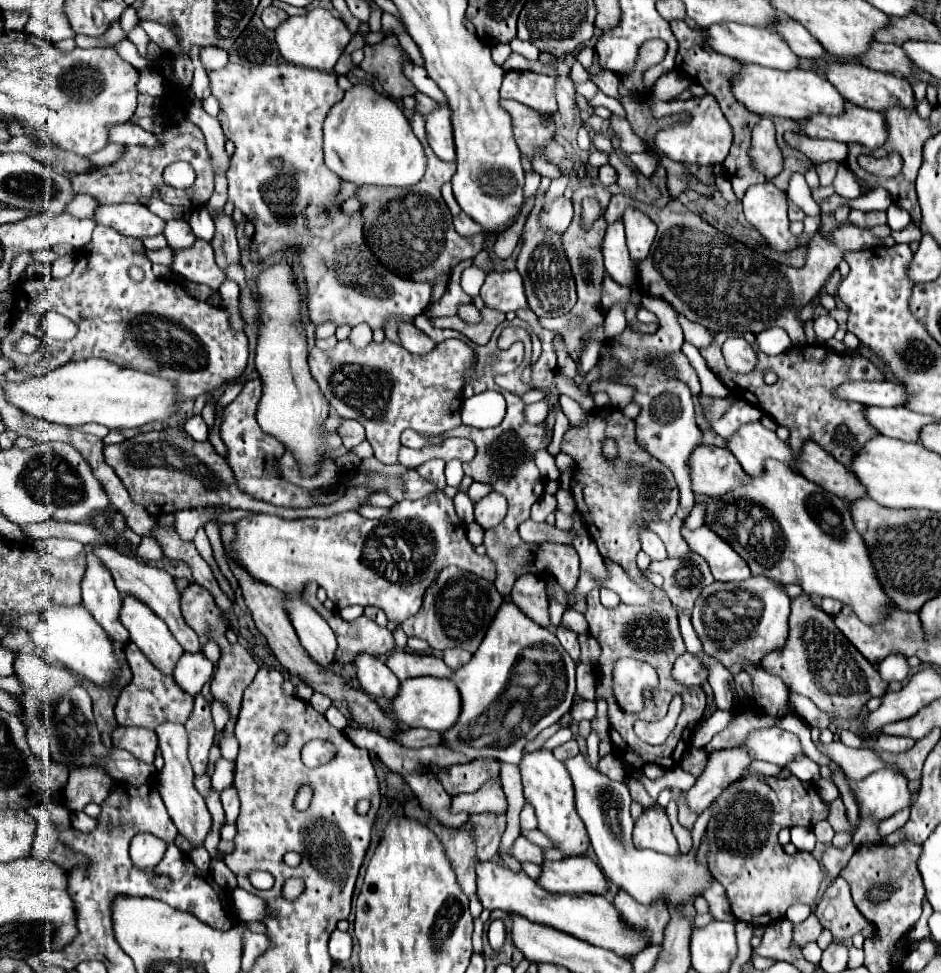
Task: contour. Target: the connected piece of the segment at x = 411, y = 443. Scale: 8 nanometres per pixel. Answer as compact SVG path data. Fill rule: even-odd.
M406 429L404 433L402 433L402 445L406 445L406 447L410 447L410 449L422 449L424 445L436 445L437 437L425 438L422 435L418 435L416 431L412 431L412 429Z

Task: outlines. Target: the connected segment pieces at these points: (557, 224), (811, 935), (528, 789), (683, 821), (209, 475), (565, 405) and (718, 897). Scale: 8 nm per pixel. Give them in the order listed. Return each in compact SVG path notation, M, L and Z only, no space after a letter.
M564 195L556 197L550 205L546 205L540 211L542 227L554 229L556 233L564 233L564 229L570 225L570 221L572 221L572 203Z
M810 915L804 923L800 923L800 925L794 925L794 941L800 945L800 947L804 947L806 943L810 943L810 941L816 941L818 937L820 937L820 933L822 933L822 925L820 925L820 921L814 917L814 915Z
M532 751L532 753L526 753L522 757L520 773L522 773L524 797L536 809L538 829L554 843L554 847L558 851L564 853L564 857L584 855L590 847L590 839L588 839L588 833L584 829L582 819L576 813L574 787L572 787L570 775L564 769L564 765L560 765L560 761L556 761L550 751Z
M682 793L678 797L678 823L691 831L696 819L698 819L698 815L688 811L688 807L684 807L684 793Z
M162 429L162 431L148 431L138 433L132 439L126 439L116 445L104 447L104 461L112 465L114 473L120 477L124 487L128 489L132 501L142 505L154 519L162 517L164 513L176 513L182 509L198 509L208 503L226 505L228 509L250 509L258 513L270 513L284 519L298 519L298 517L330 517L342 511L358 511L362 501L372 495L368 489L346 489L344 497L332 505L314 505L308 509L286 509L274 507L264 501L256 501L250 495L242 493L236 483L230 467L226 465L224 457L220 457L210 441L198 443L182 429Z
M560 395L560 405L562 405L562 411L566 413L566 417L570 419L570 423L574 423L574 425L582 425L584 419L588 417L588 413L576 401L572 401L568 395Z
M712 881L712 885L704 893L704 899L708 901L710 915L716 921L736 921L734 915L732 915L732 911L730 911L730 905L728 905L728 899L726 899L726 893L724 893L724 887L720 883Z

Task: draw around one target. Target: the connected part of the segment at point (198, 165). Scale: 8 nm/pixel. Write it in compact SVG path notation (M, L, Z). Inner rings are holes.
M168 109L166 117L170 121L170 129L158 135L160 145L154 149L148 147L128 147L124 157L108 167L98 167L96 171L84 173L84 175L74 175L72 177L72 187L74 191L92 195L100 201L100 205L112 205L112 203L140 203L148 205L152 191L158 191L160 199L170 205L184 205L186 209L194 211L200 209L202 203L206 203L214 191L214 175L212 175L212 165L208 163L208 149L204 143L204 135L200 127L190 123L182 109ZM174 161L188 161L196 169L196 183L190 189L174 189L166 183L162 183L162 171L166 165Z

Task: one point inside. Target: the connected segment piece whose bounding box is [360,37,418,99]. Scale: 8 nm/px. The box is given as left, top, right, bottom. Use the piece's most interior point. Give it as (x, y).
(383, 57)

